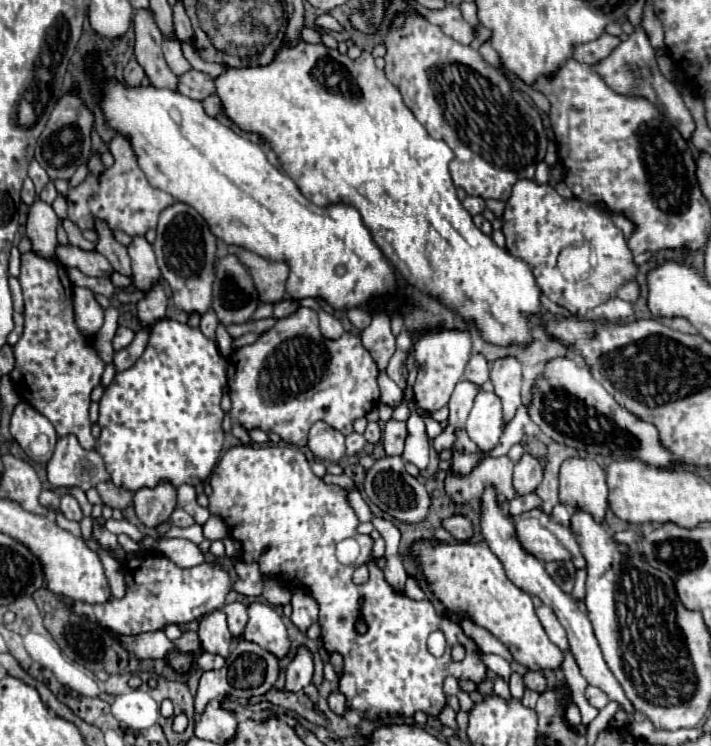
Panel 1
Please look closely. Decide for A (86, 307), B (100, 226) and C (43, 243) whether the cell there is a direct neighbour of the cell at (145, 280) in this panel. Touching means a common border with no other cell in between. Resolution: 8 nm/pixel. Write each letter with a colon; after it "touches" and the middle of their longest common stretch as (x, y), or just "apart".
A: apart
B: touches (130, 261)
C: apart

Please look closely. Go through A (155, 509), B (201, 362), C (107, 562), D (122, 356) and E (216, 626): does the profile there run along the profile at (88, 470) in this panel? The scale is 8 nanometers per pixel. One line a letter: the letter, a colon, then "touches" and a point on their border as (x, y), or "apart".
A: apart
B: touches (104, 463)
C: apart
D: apart
E: apart

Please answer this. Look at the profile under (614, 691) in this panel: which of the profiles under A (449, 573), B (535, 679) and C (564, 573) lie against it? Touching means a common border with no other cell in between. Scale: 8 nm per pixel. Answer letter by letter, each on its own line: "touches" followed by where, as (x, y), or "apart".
A: touches (505, 570)
B: apart
C: touches (553, 580)

